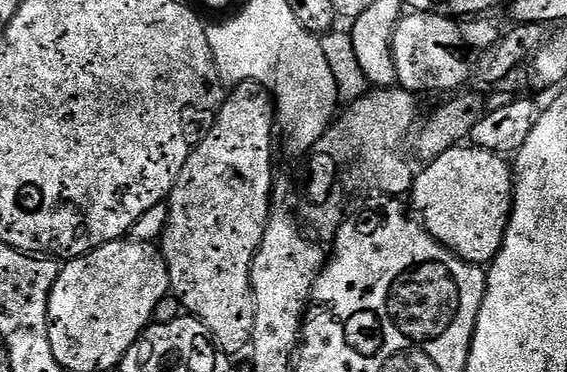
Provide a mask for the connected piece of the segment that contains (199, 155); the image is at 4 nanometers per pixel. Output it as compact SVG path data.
M241 82L234 87L236 90L226 95L223 100L223 107L215 115L215 122L198 139L197 145L192 149L185 168L177 176L175 186L171 189L167 207L167 226L163 230L161 249L163 258L167 261L167 271L171 281L170 293L179 297L179 302L184 306L186 313L192 318L198 318L211 335L216 346L222 353L228 356L235 356L238 350L246 351L251 345L251 333L253 332L253 320L255 319L255 298L251 294L251 265L255 259L257 248L265 236L267 217L271 214L271 192L273 189L273 173L271 174L271 133L274 135L277 130L277 115L275 104L264 86L257 82Z

